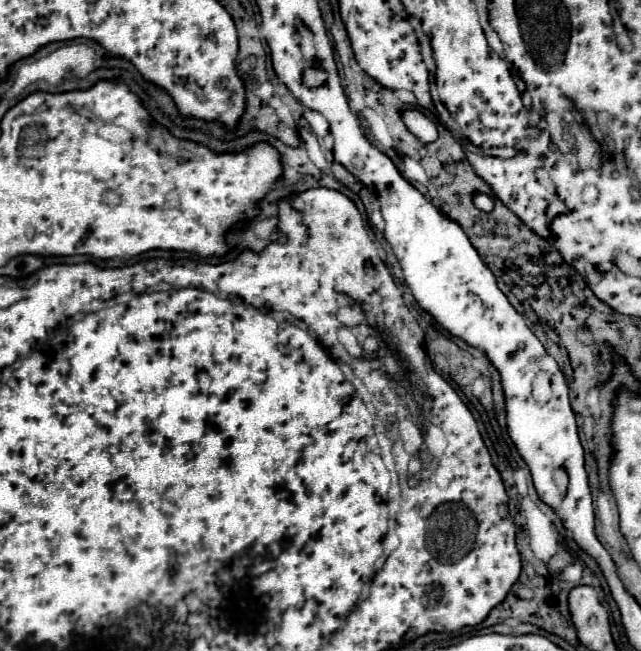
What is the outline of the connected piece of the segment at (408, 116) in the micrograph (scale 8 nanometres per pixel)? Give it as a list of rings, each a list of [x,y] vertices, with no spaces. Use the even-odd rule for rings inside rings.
[[[405,111],[403,113],[403,121],[407,125],[407,129],[423,143],[431,143],[437,139],[437,129],[431,123],[429,117],[425,117],[421,111]]]

